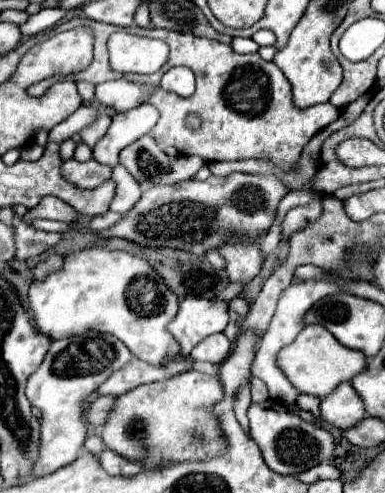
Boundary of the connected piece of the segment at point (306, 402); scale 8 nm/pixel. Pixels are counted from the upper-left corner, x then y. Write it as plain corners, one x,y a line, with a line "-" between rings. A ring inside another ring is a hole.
301,394
297,398
297,406
303,408
303,410
309,410
315,418
319,418
319,398
315,396
307,396
307,394

